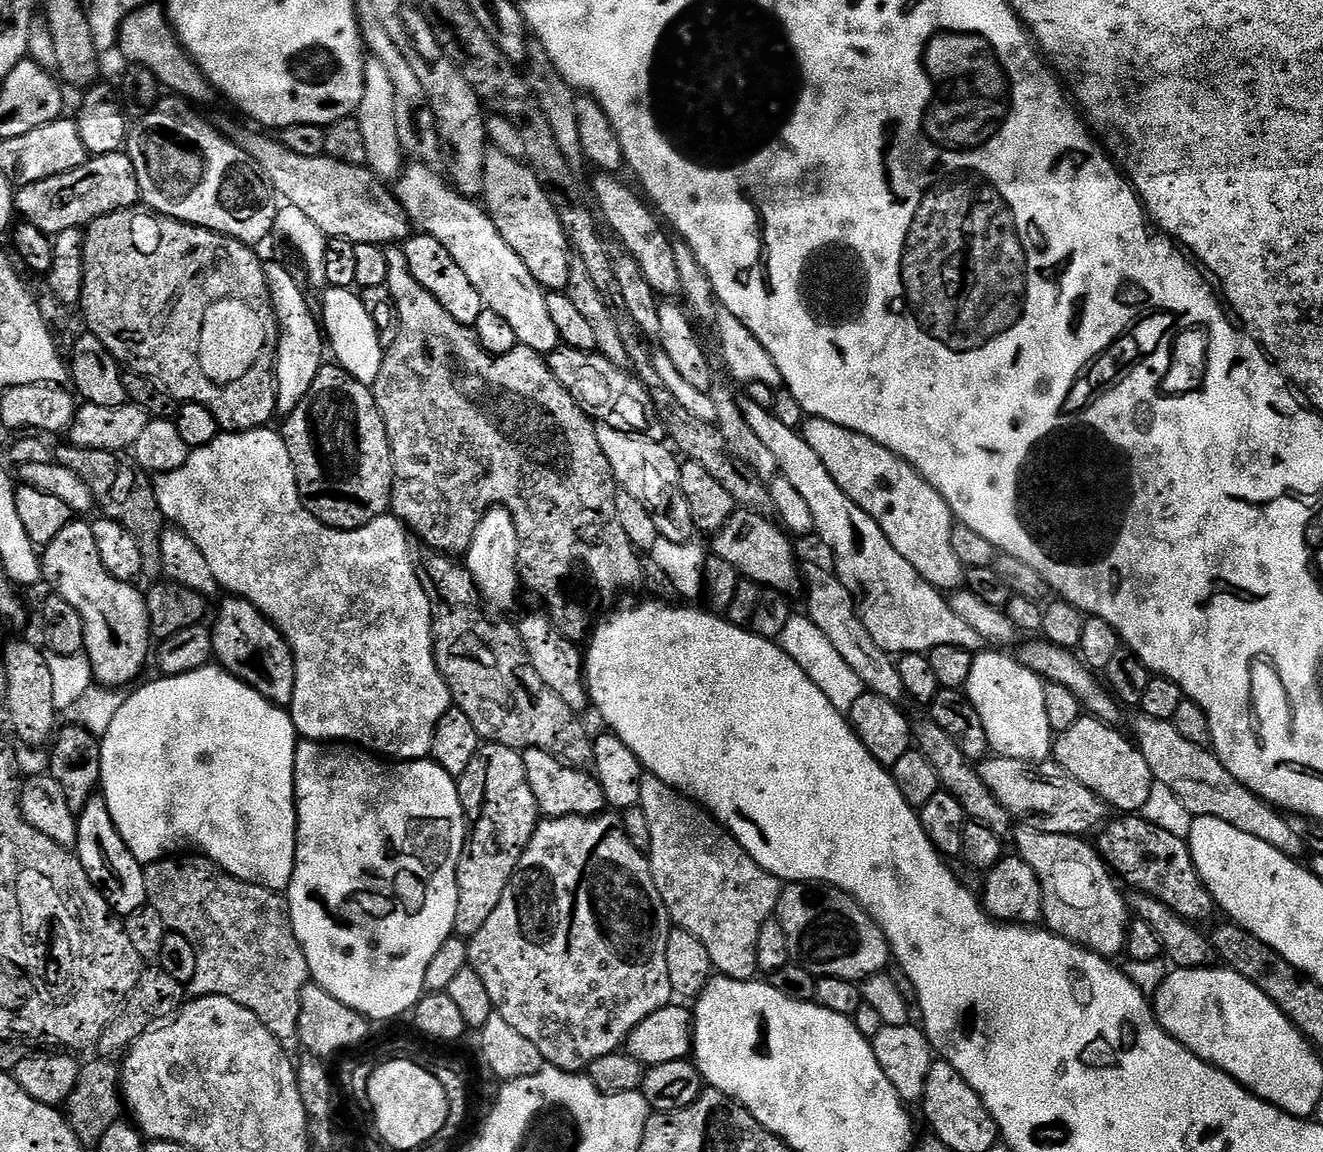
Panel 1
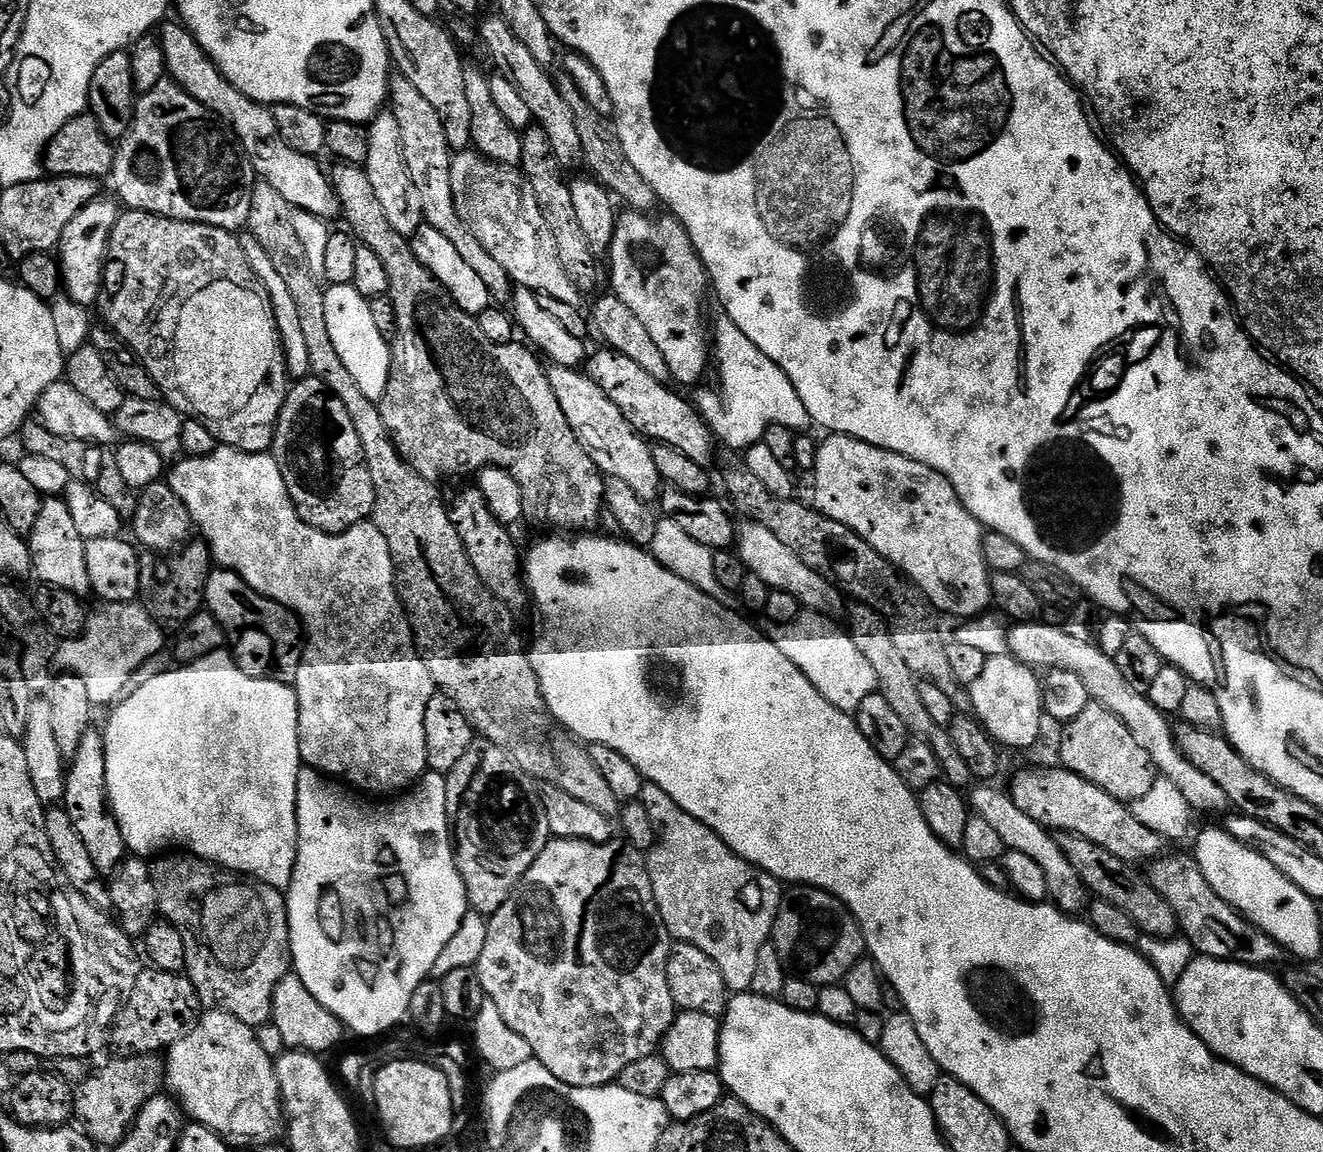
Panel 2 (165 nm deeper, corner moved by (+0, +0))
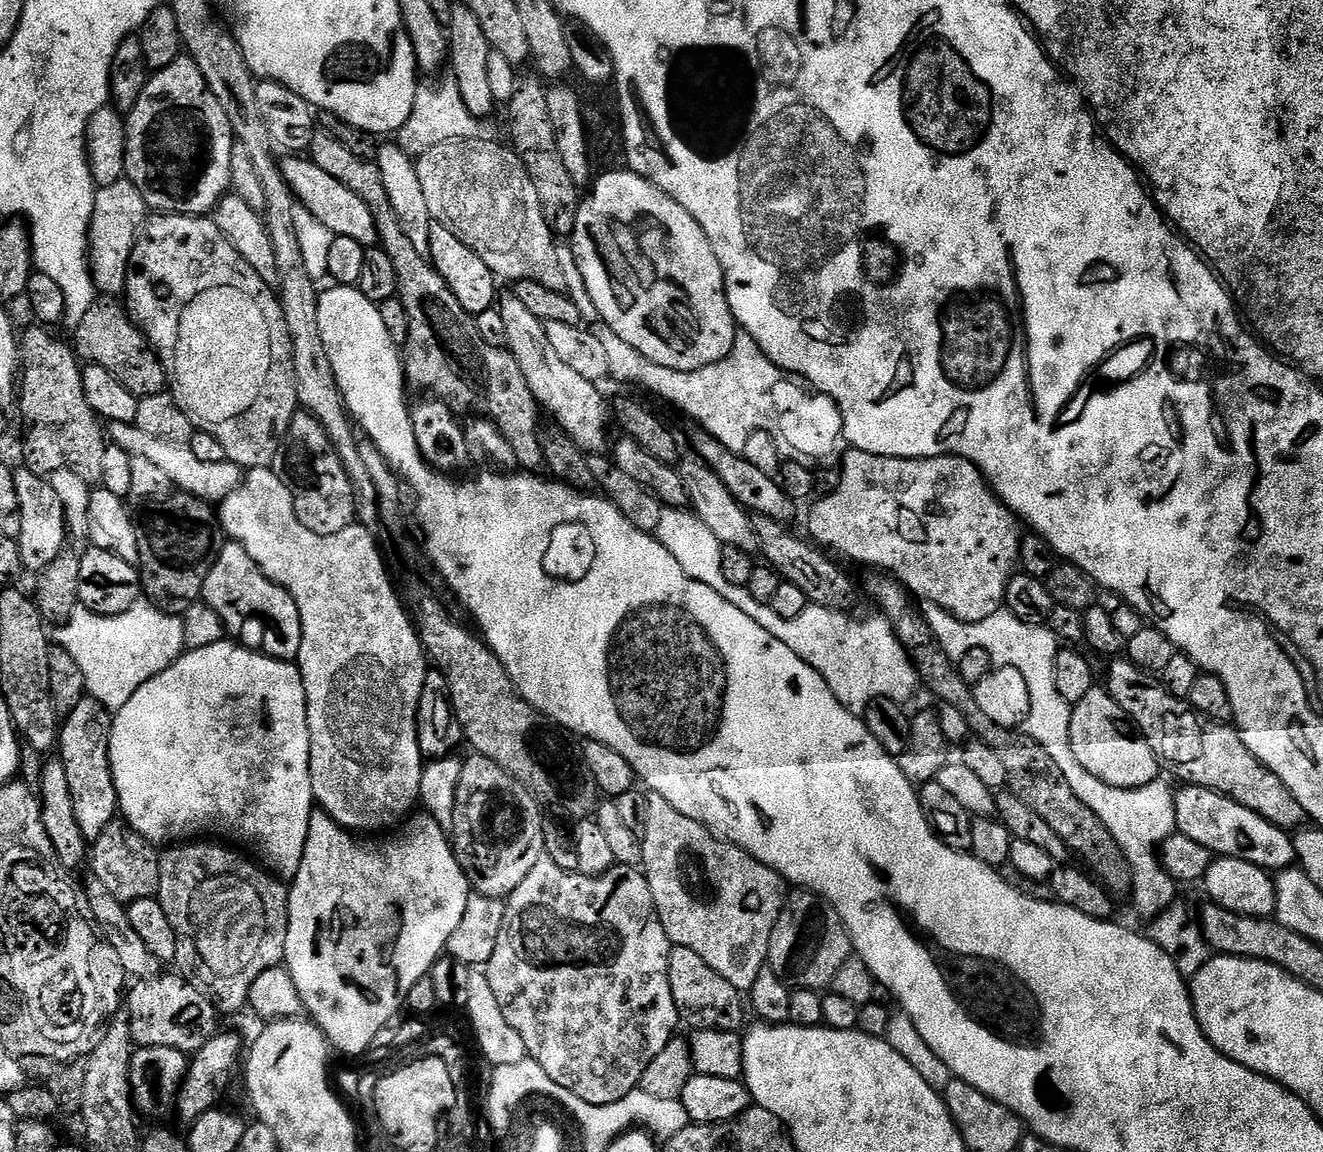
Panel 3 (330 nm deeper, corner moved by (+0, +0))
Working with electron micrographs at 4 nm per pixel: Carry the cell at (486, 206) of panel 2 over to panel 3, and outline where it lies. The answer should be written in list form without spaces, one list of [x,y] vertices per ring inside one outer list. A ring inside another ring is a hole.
[[[484,139],[438,142],[438,146],[430,146],[430,150],[415,161],[418,182],[422,182],[422,194],[433,221],[462,238],[462,242],[466,242],[466,246],[470,246],[470,250],[474,250],[501,281],[529,280],[546,286],[546,290],[564,292],[566,278],[558,266],[558,240],[542,214],[538,190],[534,182],[530,182],[526,166],[507,143],[495,144]]]

